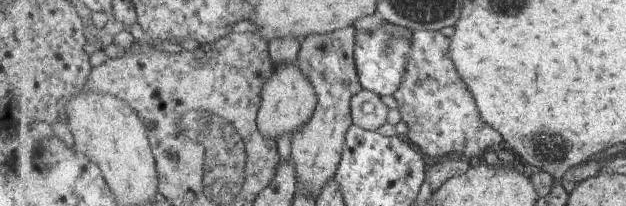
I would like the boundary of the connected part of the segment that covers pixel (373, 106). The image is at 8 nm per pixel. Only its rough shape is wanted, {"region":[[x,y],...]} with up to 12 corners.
{"region":[[362,89],[352,101],[355,125],[379,130],[389,116],[375,92]]}

